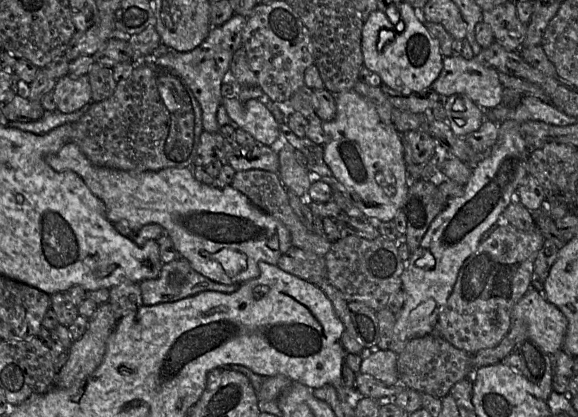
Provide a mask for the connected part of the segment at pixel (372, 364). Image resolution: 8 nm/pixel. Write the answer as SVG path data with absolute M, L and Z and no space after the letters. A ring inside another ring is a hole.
M376 349L362 360L360 373L369 375L387 385L399 385L397 358L398 355L391 350Z

